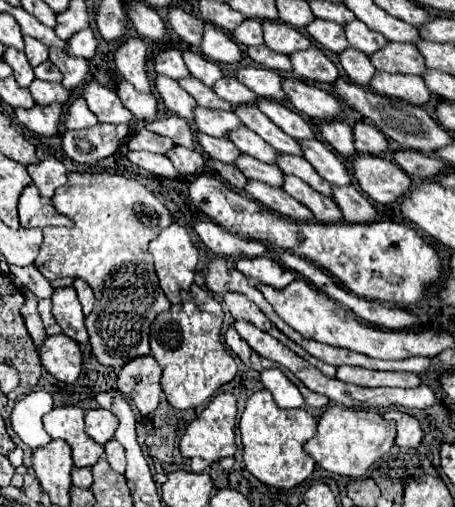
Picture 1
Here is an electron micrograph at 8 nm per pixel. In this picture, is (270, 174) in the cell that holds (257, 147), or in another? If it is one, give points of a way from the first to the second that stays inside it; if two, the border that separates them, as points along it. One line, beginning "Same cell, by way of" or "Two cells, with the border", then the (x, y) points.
Two cells, with the border (242, 154), (252, 156), (253, 158), (260, 160), (261, 162), (266, 162), (267, 164), (277, 165)

